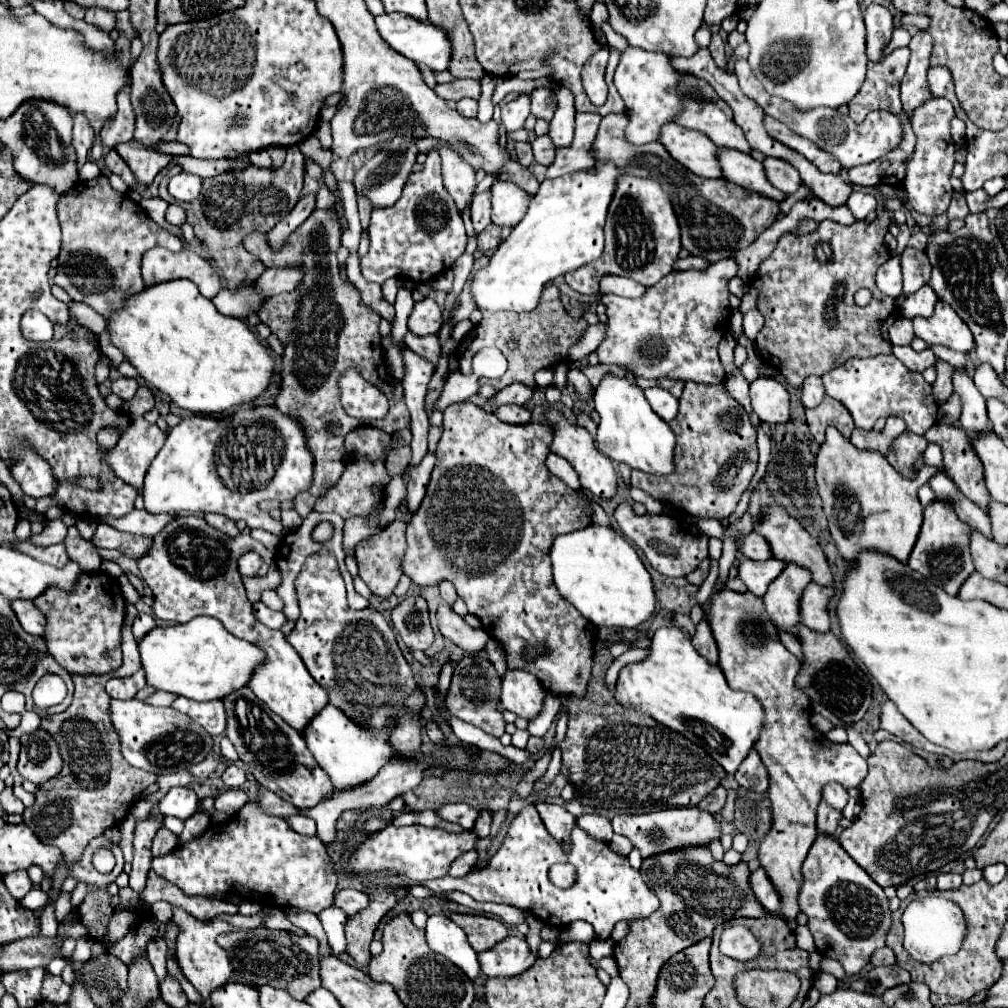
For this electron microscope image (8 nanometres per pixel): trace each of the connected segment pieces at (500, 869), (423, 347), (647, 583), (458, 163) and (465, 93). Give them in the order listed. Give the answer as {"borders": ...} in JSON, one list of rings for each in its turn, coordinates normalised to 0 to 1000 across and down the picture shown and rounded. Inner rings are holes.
{"borders":[[[[521,798],[519,804],[509,812],[497,841],[491,845],[481,863],[465,865],[459,870],[441,868],[422,875],[422,879],[432,887],[455,883],[475,895],[505,897],[529,905],[543,919],[551,921],[578,913],[584,915],[590,921],[590,929],[598,933],[606,929],[608,919],[614,913],[634,913],[646,909],[654,901],[652,889],[642,881],[634,863],[624,859],[620,849],[610,847],[604,837],[586,831],[574,819],[568,821],[566,841],[561,845],[557,837],[541,823],[529,798]],[[553,855],[564,855],[572,861],[572,875],[563,883],[549,879],[543,869],[543,863]]],[[[408,329],[402,331],[402,341],[416,353],[426,355],[428,359],[436,357],[436,337],[434,333],[410,333]]],[[[586,520],[580,526],[553,532],[547,544],[551,581],[584,617],[600,623],[630,625],[652,601],[648,575],[630,544],[608,524]]],[[[434,145],[434,147],[438,153],[438,161],[439,161],[439,183],[441,183],[443,190],[449,194],[453,208],[459,214],[467,202],[467,194],[473,185],[471,169],[467,167],[467,163],[461,163],[461,159],[457,159],[457,155],[453,155],[453,151],[449,151],[441,145]]],[[[449,79],[449,81],[443,81],[443,83],[434,83],[432,87],[432,93],[439,99],[457,99],[457,97],[469,97],[473,99],[475,93],[477,93],[477,85],[475,81],[471,79]]]]}

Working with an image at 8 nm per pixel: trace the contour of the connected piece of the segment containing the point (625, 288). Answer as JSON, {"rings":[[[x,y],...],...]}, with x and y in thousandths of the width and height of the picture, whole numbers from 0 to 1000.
{"rings":[[[598,274],[596,276],[596,292],[612,292],[622,296],[632,296],[640,292],[640,284],[632,282],[626,276],[618,274]]]}

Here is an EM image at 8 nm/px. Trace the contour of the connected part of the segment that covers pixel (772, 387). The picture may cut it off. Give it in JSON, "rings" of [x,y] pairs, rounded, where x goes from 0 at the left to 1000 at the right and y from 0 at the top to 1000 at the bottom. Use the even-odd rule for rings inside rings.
{"rings":[[[751,375],[745,381],[745,401],[755,419],[777,421],[785,415],[783,389],[769,375]]]}

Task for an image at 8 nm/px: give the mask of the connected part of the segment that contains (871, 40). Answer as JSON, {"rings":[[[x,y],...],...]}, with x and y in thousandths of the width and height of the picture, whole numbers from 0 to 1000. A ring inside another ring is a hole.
{"rings":[[[862,4],[856,12],[860,26],[860,56],[864,62],[874,62],[886,34],[886,14],[872,4]]]}

